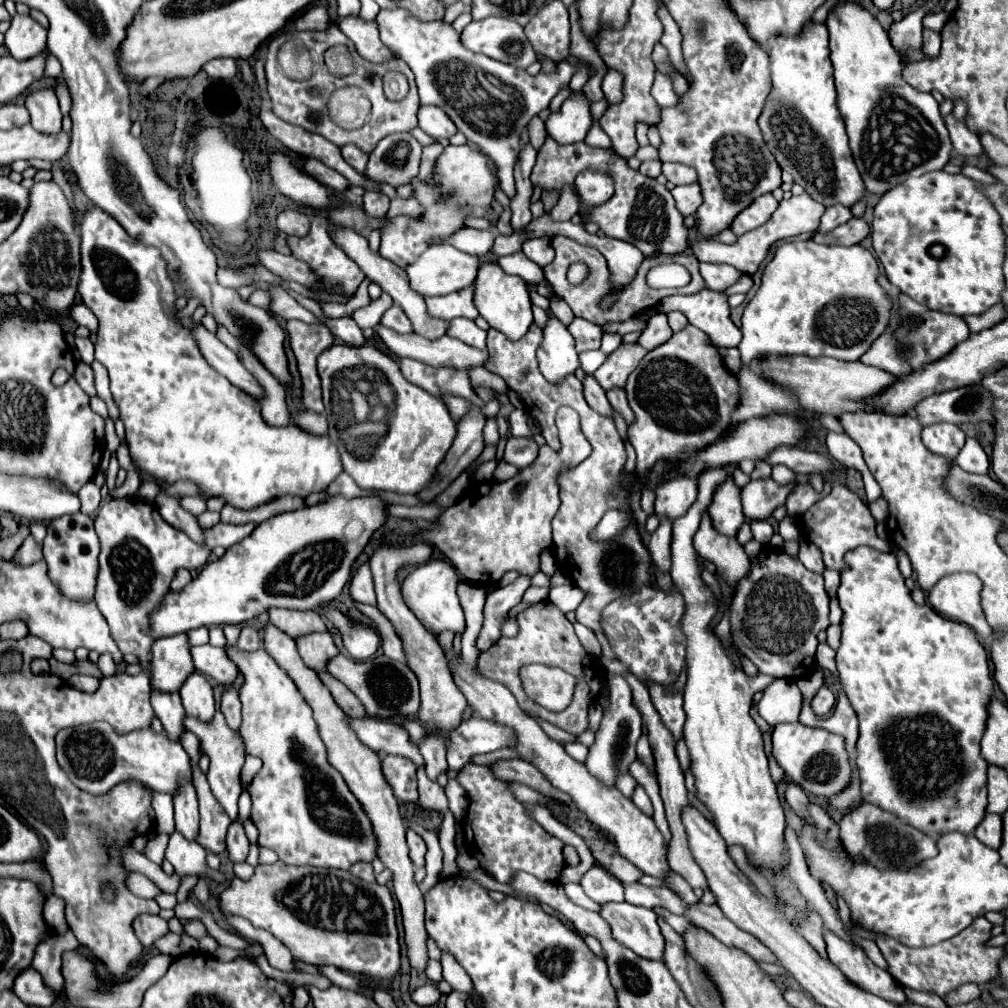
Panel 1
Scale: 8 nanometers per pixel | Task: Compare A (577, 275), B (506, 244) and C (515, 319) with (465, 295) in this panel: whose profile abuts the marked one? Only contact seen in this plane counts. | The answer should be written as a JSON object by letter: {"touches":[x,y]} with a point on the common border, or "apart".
{"A":"apart","B":"apart","C":{"touches":[474,301]}}

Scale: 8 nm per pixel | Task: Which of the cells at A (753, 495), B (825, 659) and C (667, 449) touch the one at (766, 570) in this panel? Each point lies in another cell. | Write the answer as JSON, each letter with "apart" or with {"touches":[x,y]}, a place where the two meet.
{"A":"apart","B":{"touches":[815,653]},"C":"apart"}

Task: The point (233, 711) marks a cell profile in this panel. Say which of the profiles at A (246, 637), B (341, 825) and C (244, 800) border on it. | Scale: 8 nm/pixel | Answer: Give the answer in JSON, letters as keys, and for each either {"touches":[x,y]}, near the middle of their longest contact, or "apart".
{"A":"apart","B":{"touches":[240,710]},"C":"apart"}

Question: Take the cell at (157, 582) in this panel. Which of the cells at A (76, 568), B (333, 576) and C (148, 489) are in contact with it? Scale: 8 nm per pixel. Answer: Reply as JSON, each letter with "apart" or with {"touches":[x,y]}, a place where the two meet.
{"A":{"touches":[98,559]},"B":{"touches":[150,616]},"C":{"touches":[144,500]}}

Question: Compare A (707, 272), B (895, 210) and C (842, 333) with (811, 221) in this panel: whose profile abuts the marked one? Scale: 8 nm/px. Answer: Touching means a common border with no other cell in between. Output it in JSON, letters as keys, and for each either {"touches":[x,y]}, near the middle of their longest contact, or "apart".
{"A":{"touches":[723,263]},"B":"apart","C":{"touches":[791,238]}}

